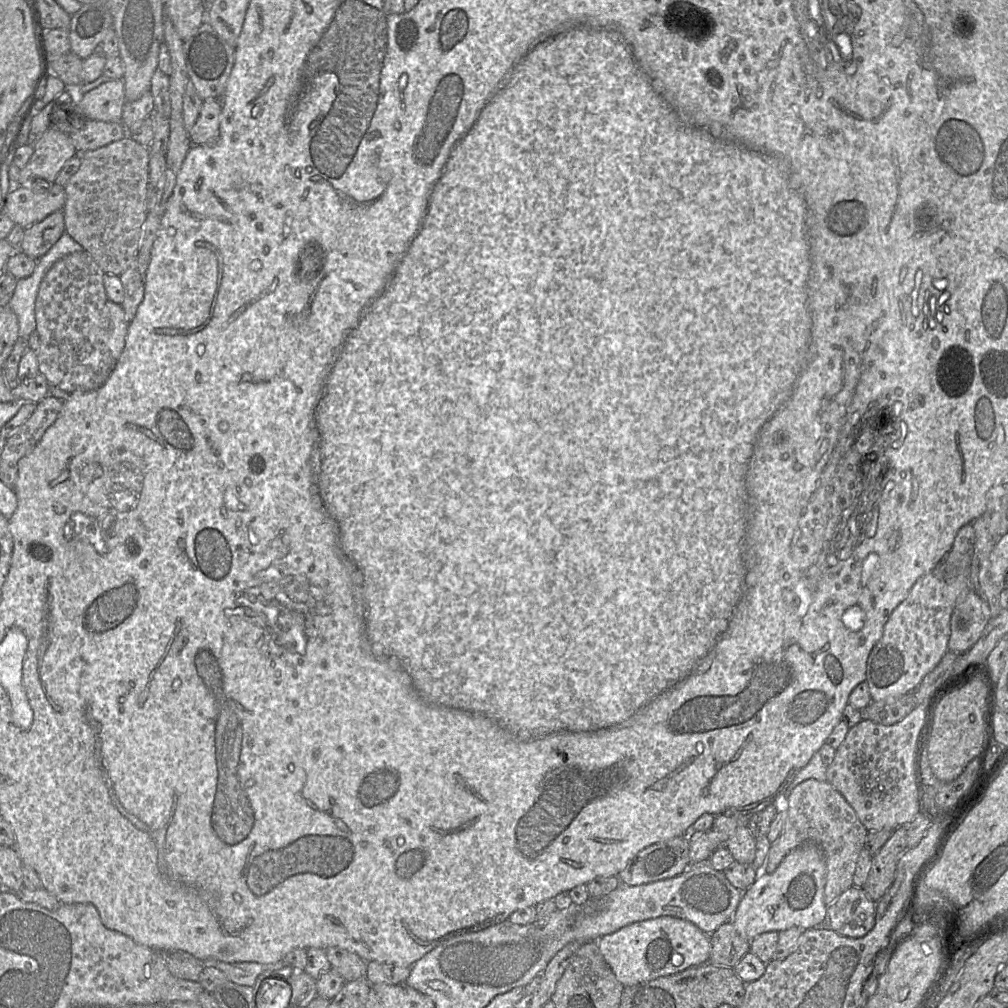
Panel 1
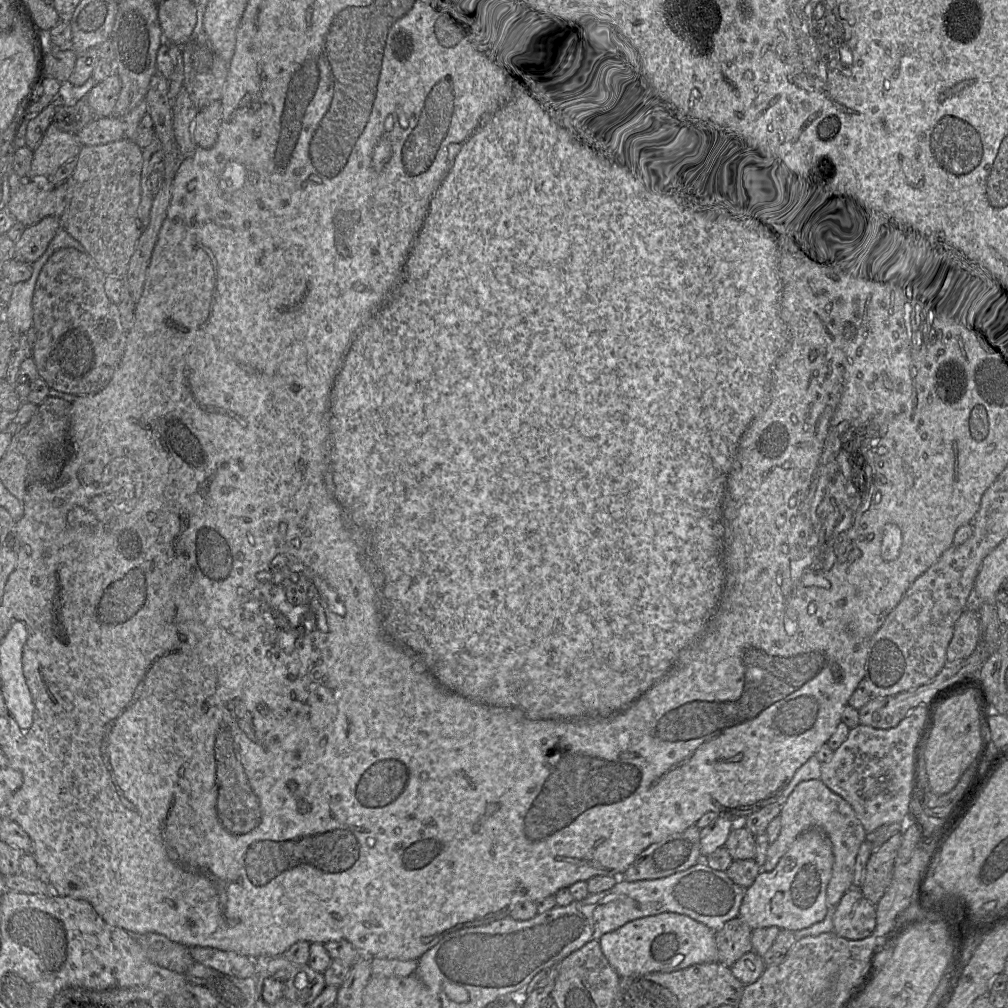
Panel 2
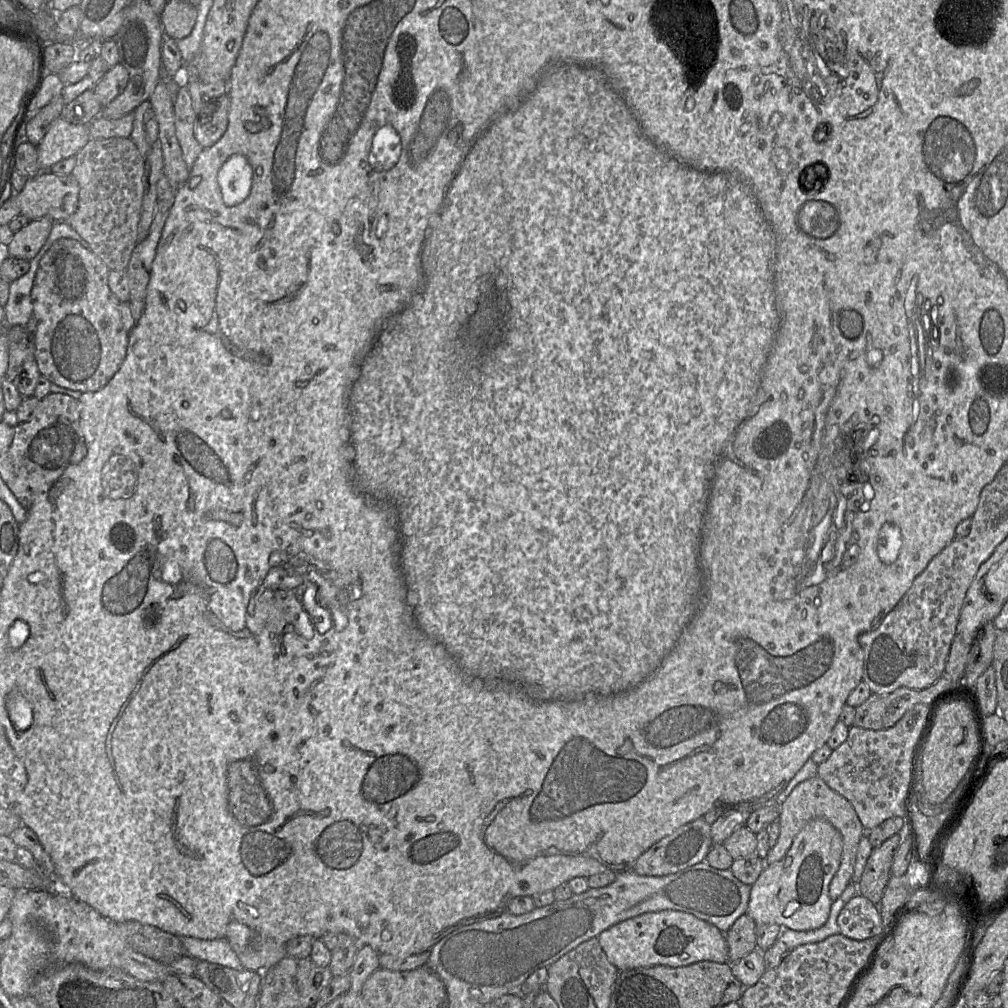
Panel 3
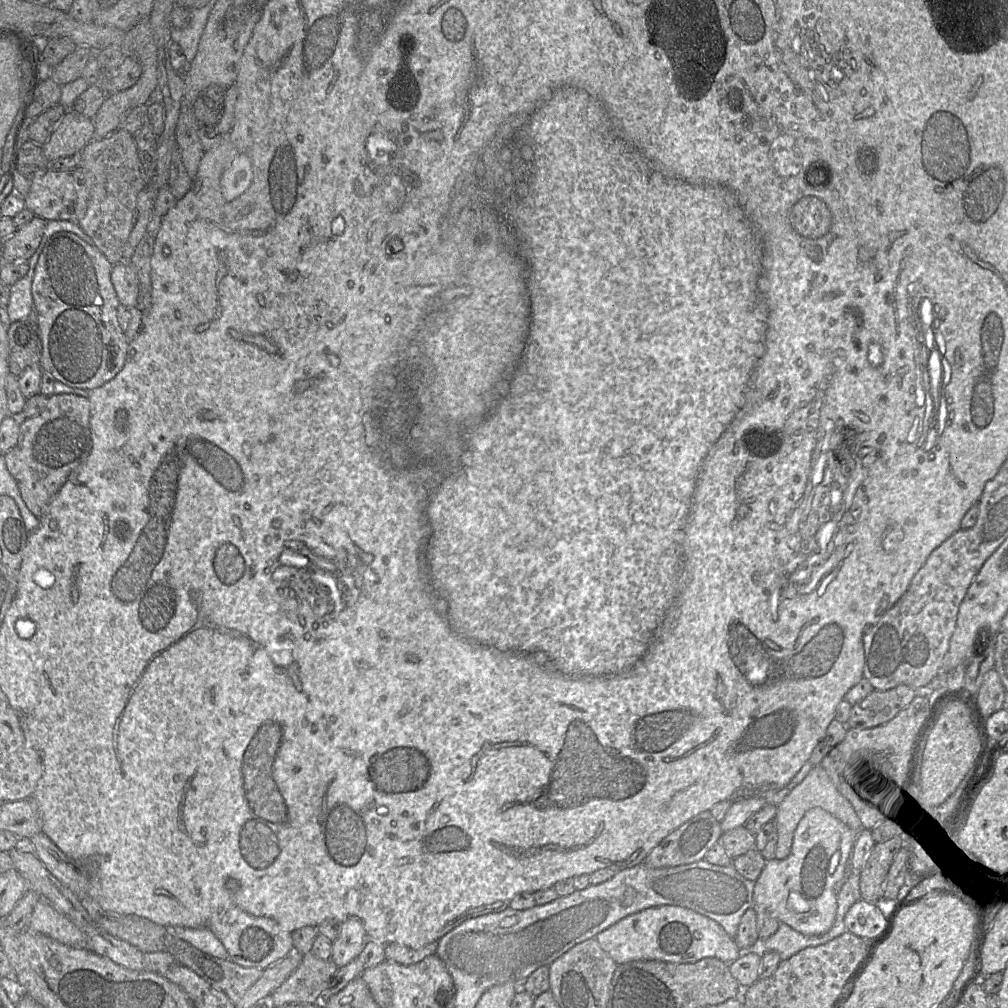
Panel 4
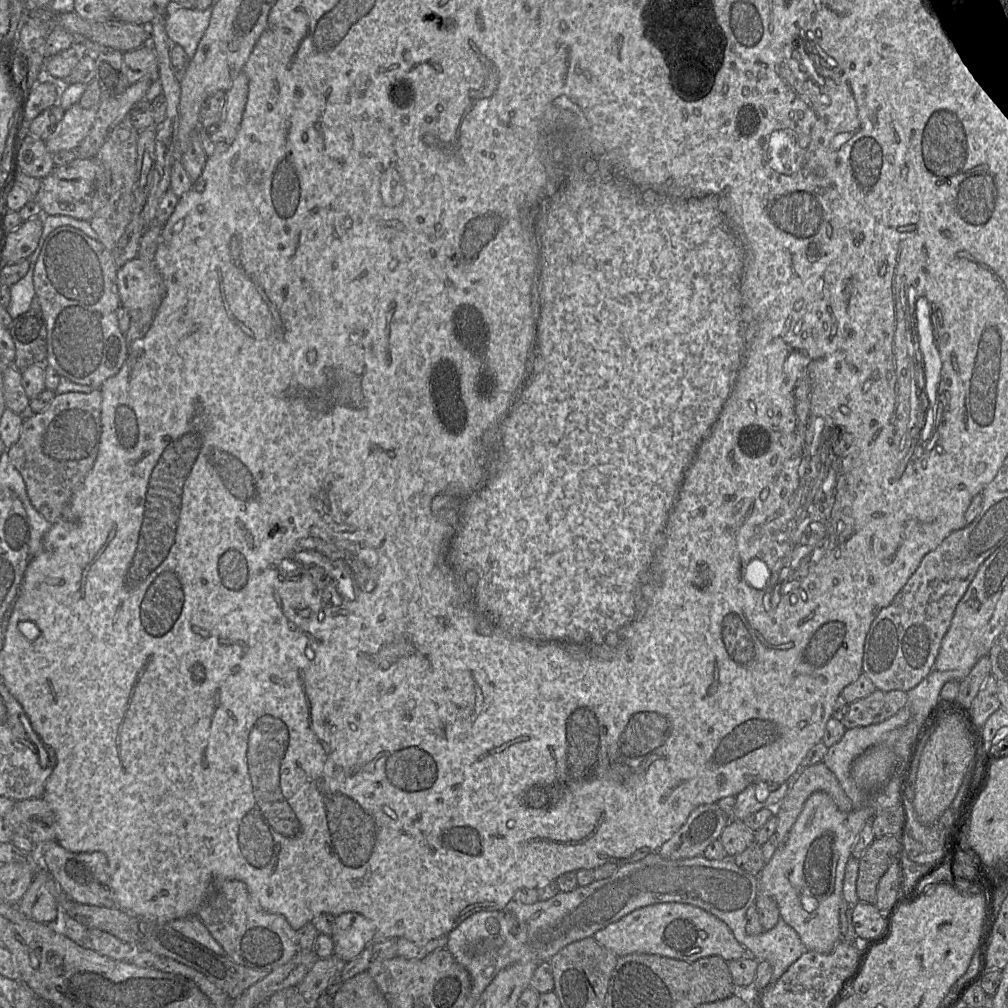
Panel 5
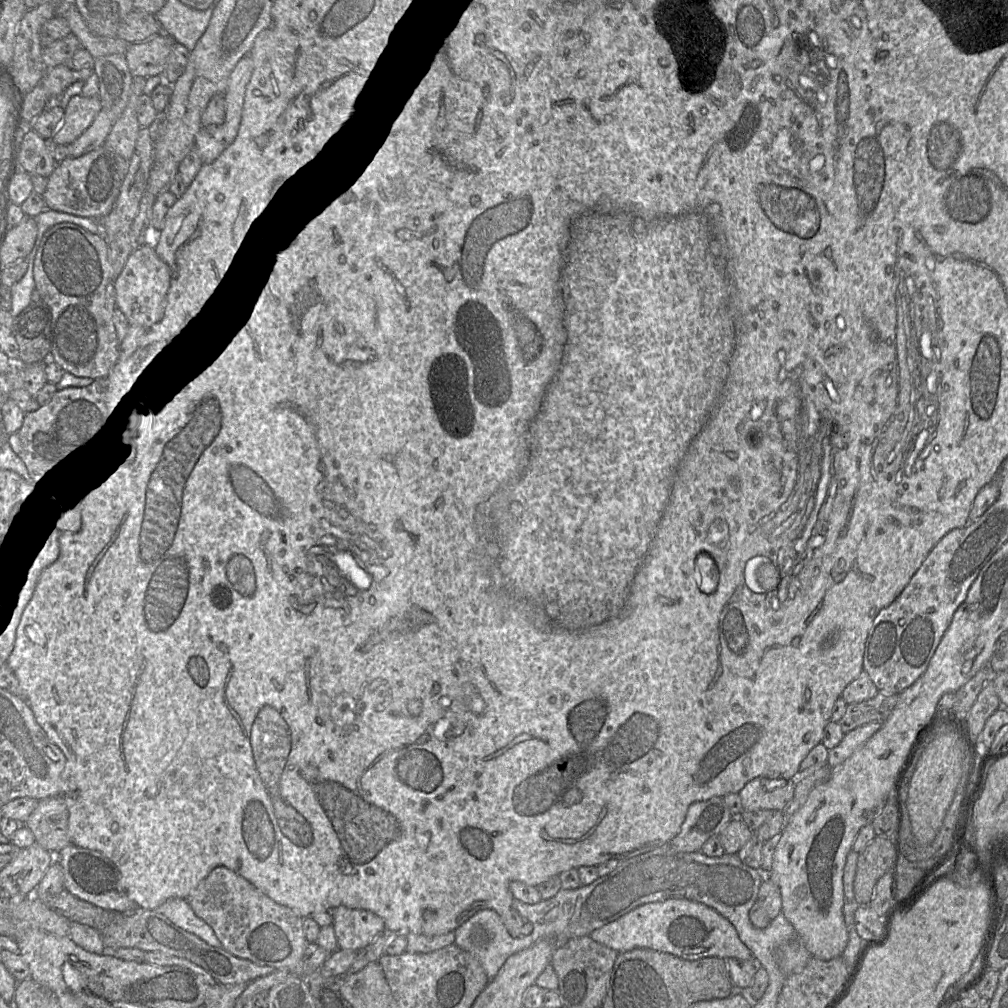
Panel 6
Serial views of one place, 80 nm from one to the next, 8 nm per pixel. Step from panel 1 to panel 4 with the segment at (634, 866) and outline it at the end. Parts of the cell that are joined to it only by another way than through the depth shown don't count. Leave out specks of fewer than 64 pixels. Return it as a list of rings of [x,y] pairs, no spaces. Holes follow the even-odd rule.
[[[701,812],[663,838],[642,863],[650,868],[663,868],[700,861],[719,842],[722,833],[720,822],[711,812]]]

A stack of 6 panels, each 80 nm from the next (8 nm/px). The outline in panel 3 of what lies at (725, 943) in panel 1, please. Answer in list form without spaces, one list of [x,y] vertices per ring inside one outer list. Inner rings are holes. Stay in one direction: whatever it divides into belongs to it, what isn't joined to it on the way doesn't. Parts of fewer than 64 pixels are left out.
[[[747,914],[741,915],[725,933],[729,948],[729,962],[736,963],[757,949],[756,923]]]

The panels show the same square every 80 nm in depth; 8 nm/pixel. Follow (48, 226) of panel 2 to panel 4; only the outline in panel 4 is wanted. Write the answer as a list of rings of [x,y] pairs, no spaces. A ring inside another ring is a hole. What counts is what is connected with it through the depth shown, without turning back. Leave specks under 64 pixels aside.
[[[35,216],[17,228],[14,234],[6,239],[5,262],[29,260],[40,244],[46,222],[43,218]]]

